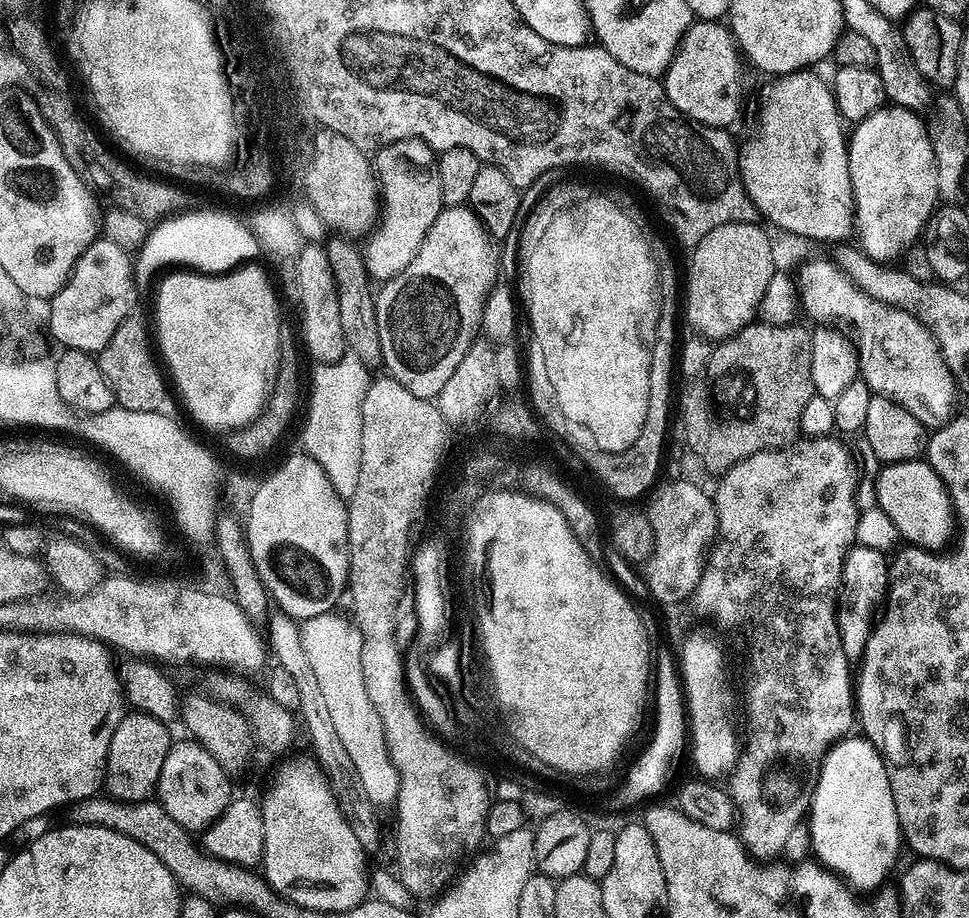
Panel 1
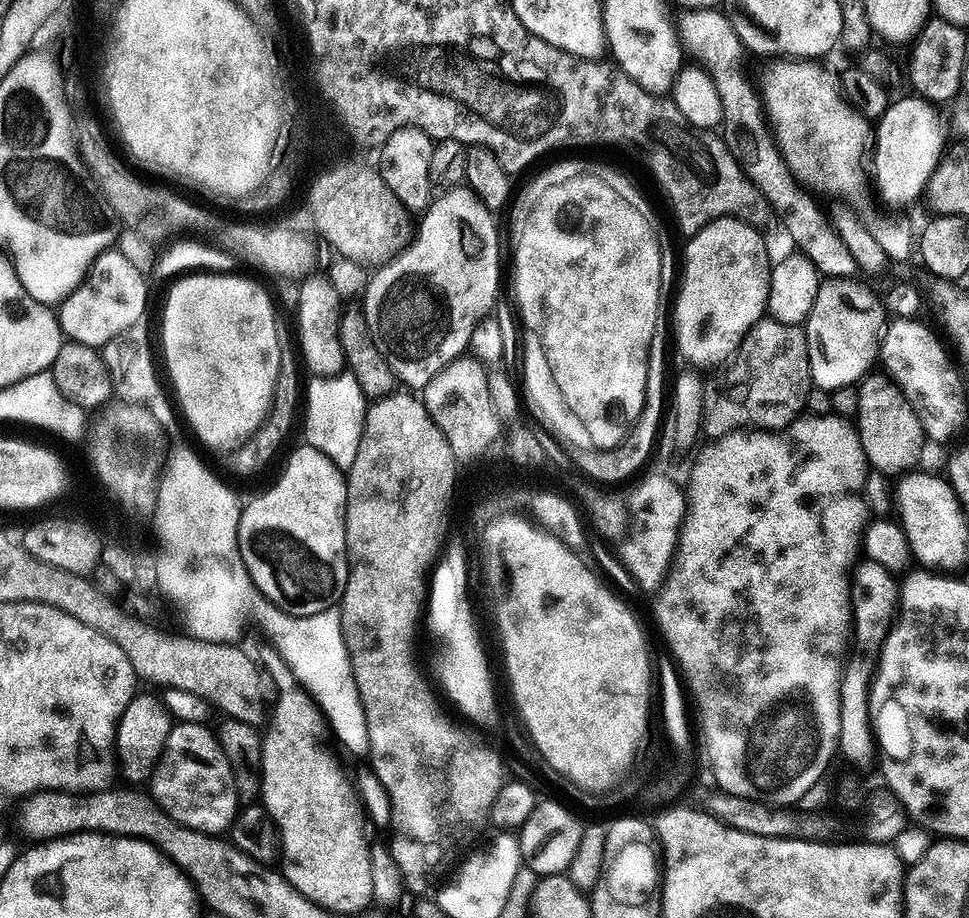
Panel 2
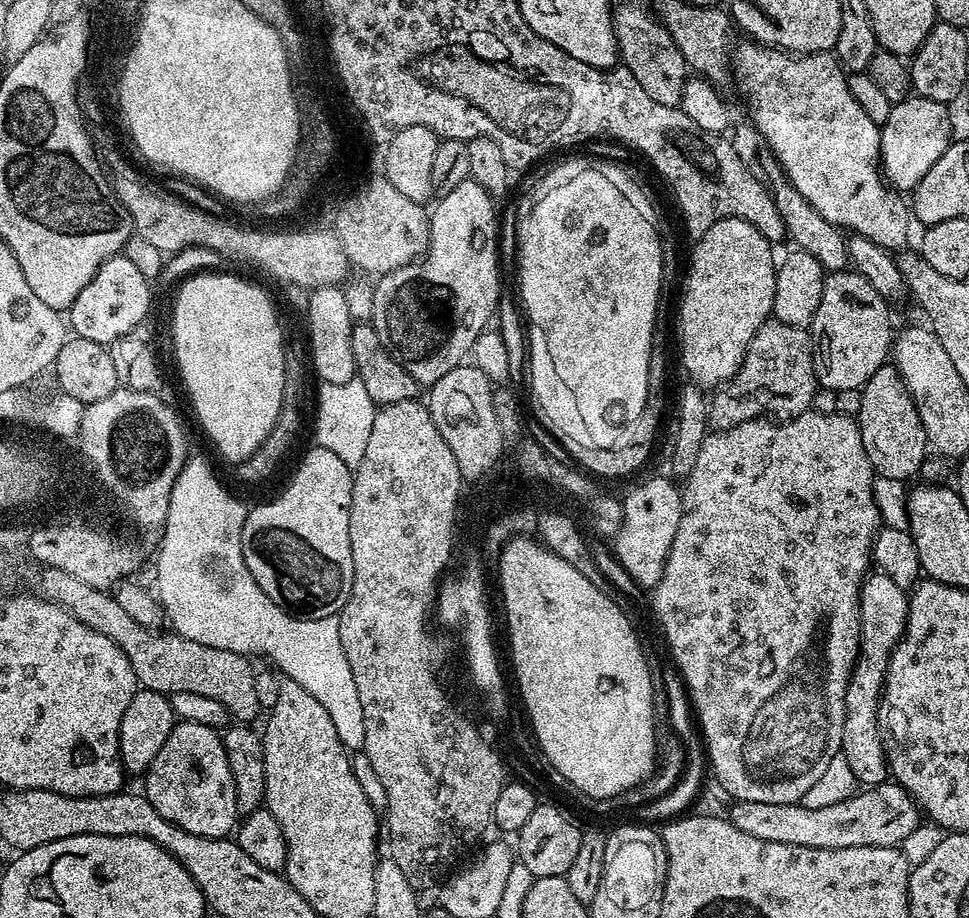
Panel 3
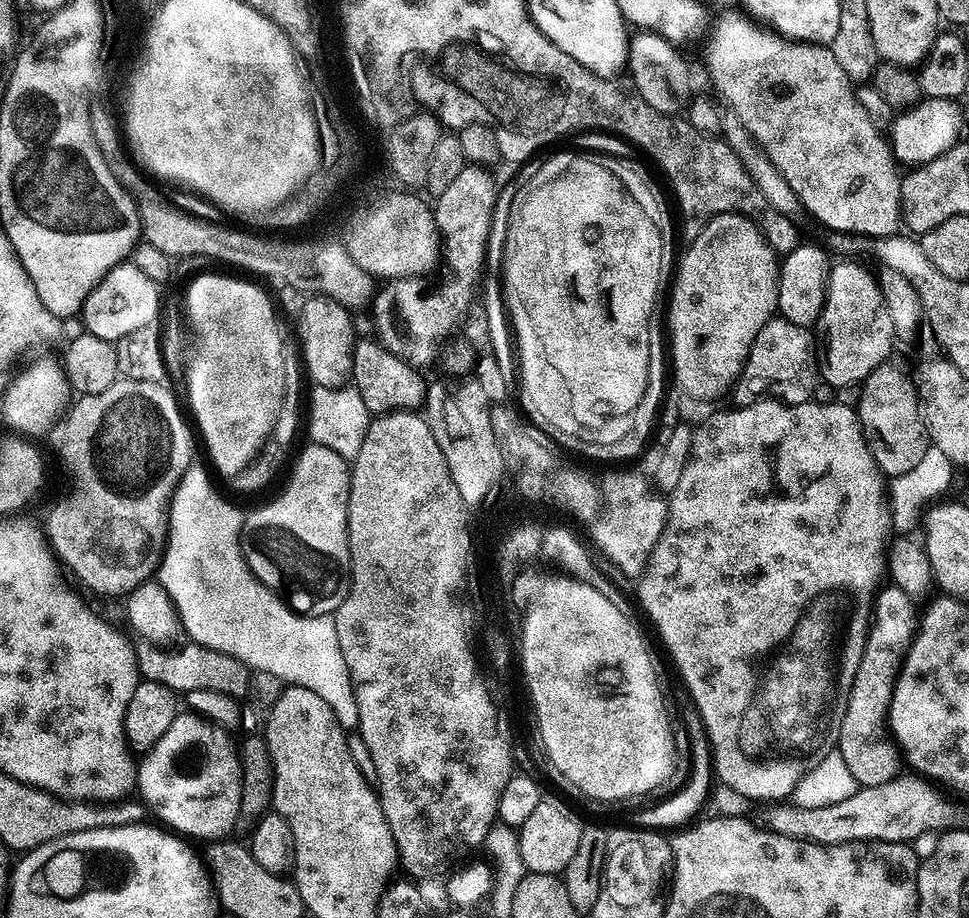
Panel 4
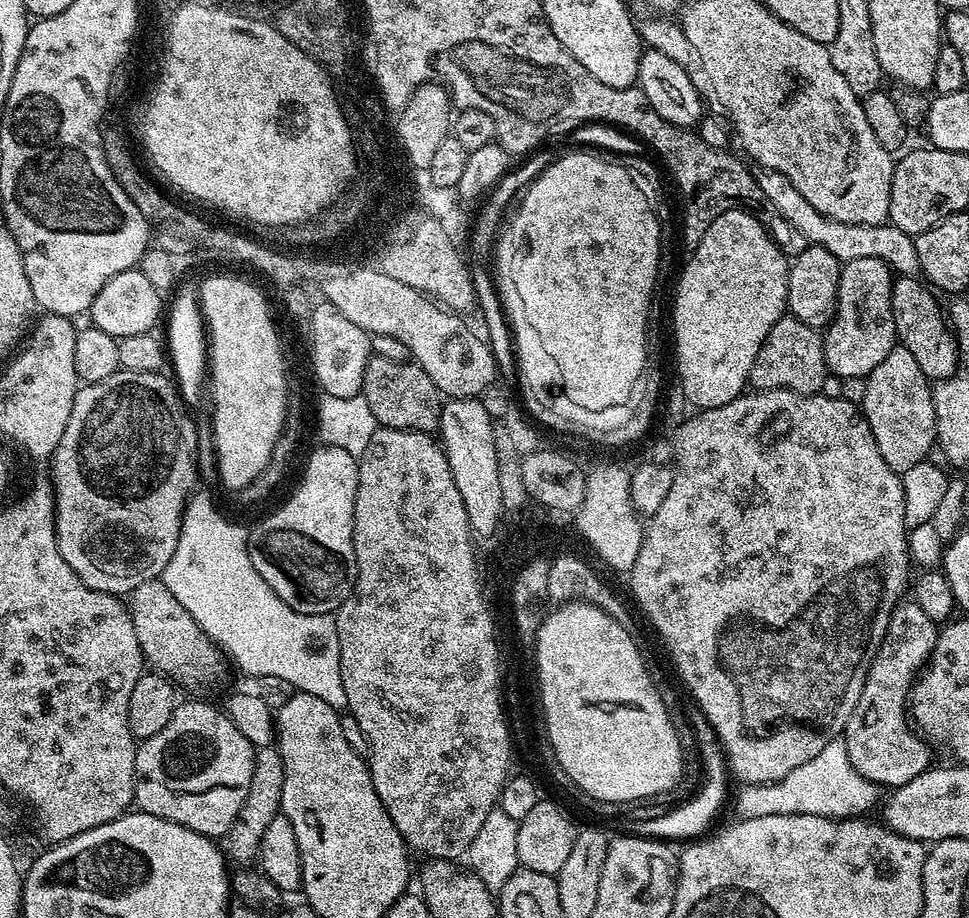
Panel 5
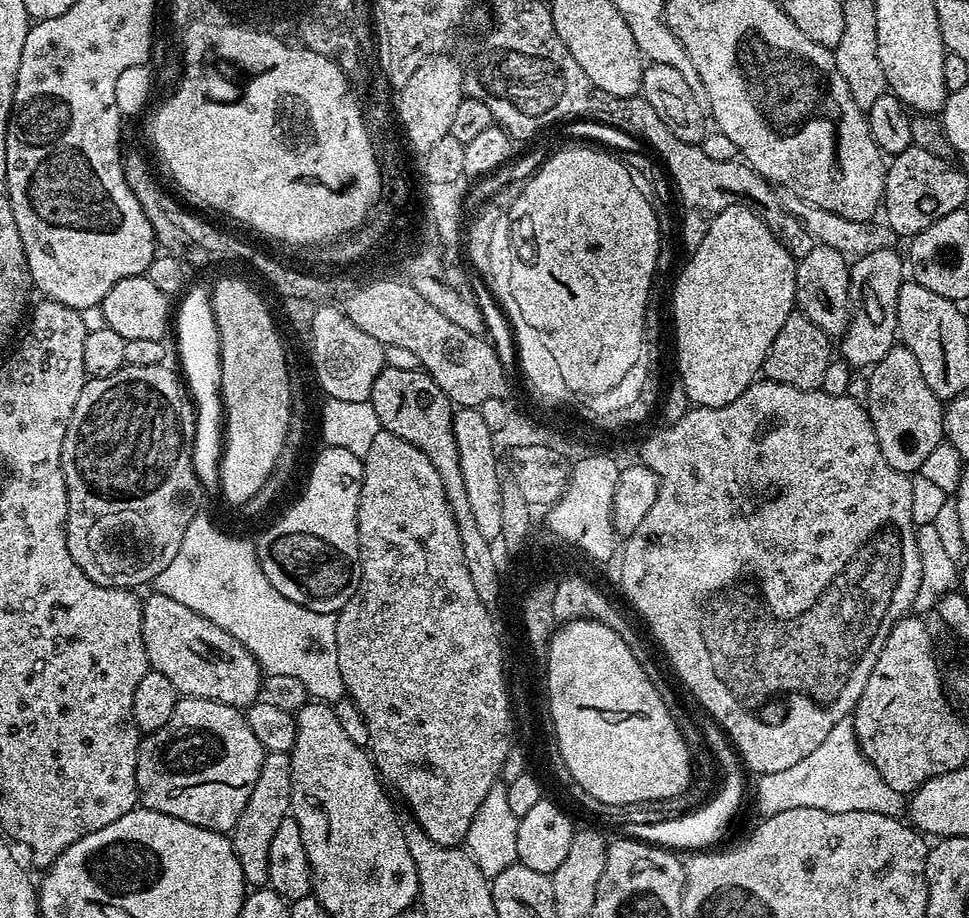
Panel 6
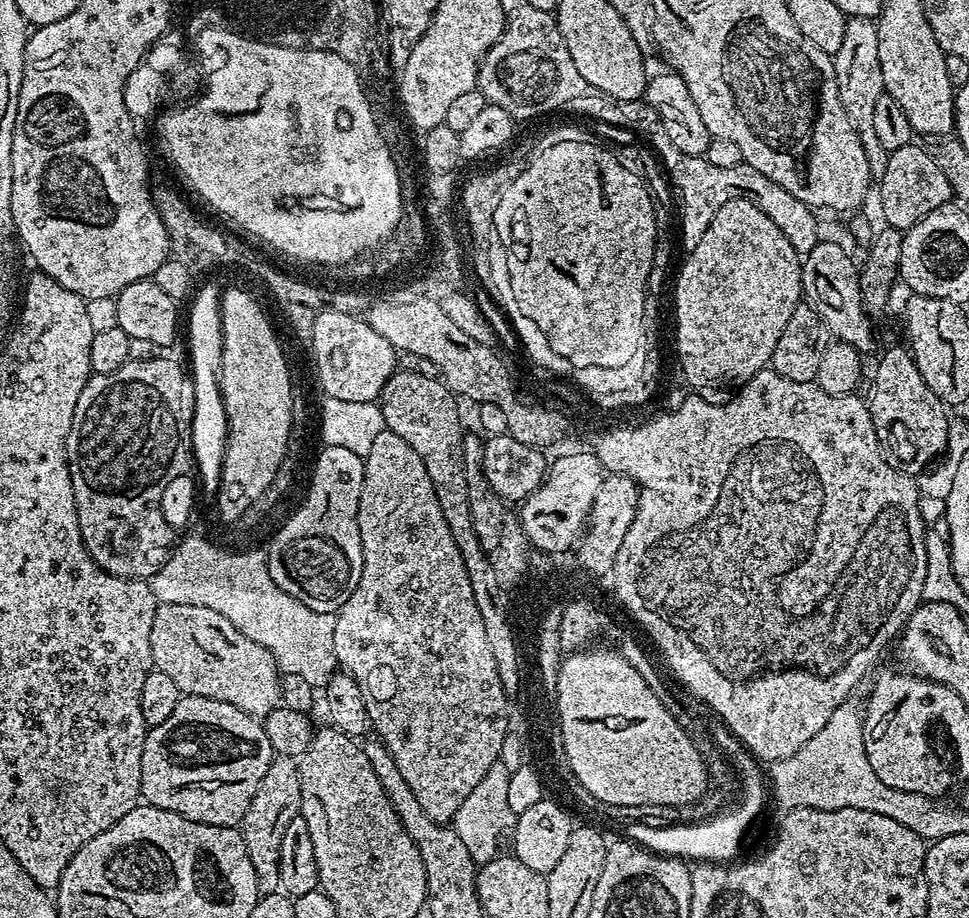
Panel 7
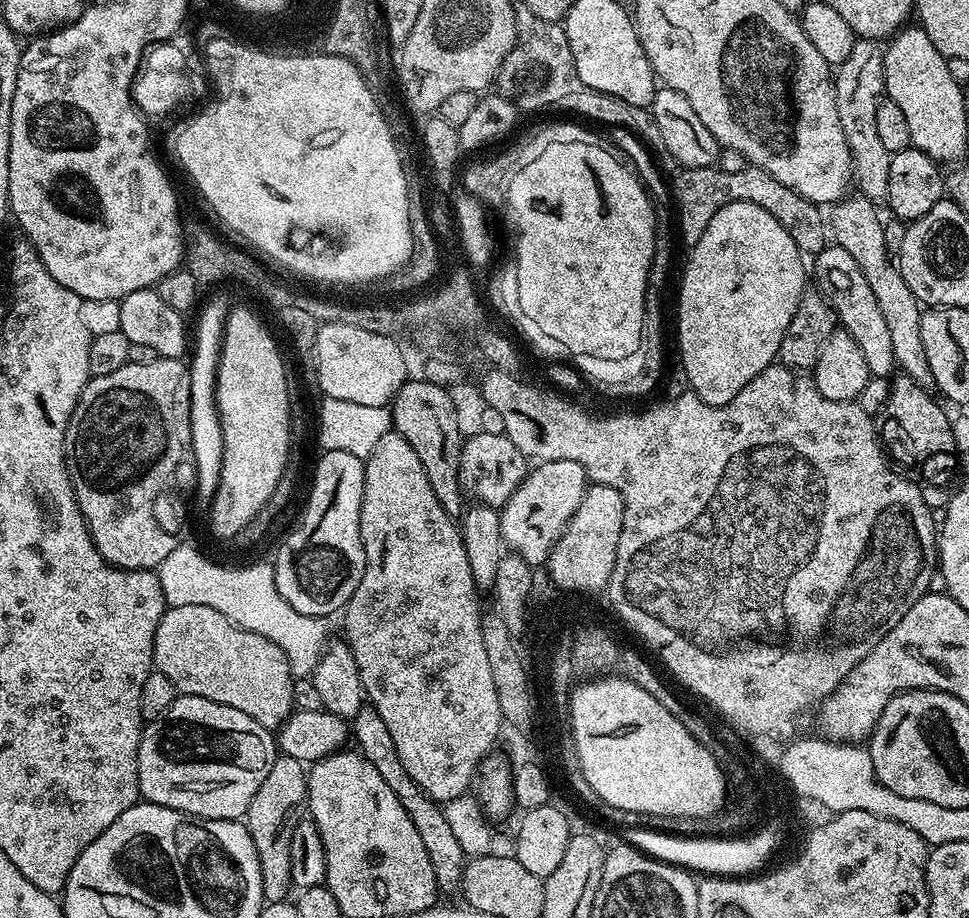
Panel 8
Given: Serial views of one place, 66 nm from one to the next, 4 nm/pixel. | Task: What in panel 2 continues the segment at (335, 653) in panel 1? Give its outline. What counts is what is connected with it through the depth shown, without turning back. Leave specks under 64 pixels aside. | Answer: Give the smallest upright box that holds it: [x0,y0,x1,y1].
[268,611,368,756]

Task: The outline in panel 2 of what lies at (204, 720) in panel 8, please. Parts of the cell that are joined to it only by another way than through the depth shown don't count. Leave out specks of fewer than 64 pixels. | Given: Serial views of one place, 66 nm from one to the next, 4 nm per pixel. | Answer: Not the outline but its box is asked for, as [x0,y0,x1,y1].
[150,723,238,834]

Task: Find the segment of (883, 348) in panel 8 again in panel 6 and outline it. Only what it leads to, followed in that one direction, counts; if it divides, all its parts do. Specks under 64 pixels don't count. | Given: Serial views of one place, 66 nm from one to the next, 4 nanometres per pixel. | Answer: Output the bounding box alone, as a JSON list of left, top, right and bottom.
[796,244,852,338]

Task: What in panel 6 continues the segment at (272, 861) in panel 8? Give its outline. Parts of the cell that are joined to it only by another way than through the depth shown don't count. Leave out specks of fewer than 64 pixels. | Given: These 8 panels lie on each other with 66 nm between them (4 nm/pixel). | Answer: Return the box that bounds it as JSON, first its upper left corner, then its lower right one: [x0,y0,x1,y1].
[230,752,292,889]

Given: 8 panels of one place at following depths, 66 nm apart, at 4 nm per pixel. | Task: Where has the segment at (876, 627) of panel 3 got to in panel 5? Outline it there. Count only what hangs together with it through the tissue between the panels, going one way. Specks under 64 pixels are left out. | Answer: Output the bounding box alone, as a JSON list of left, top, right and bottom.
[842,602,938,790]

